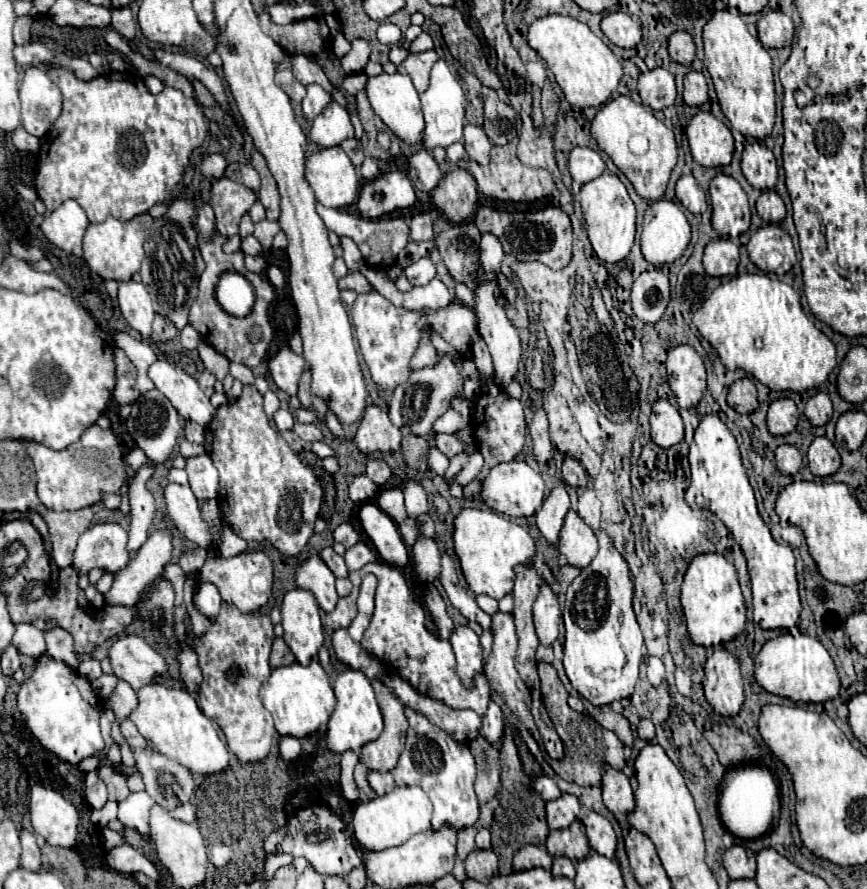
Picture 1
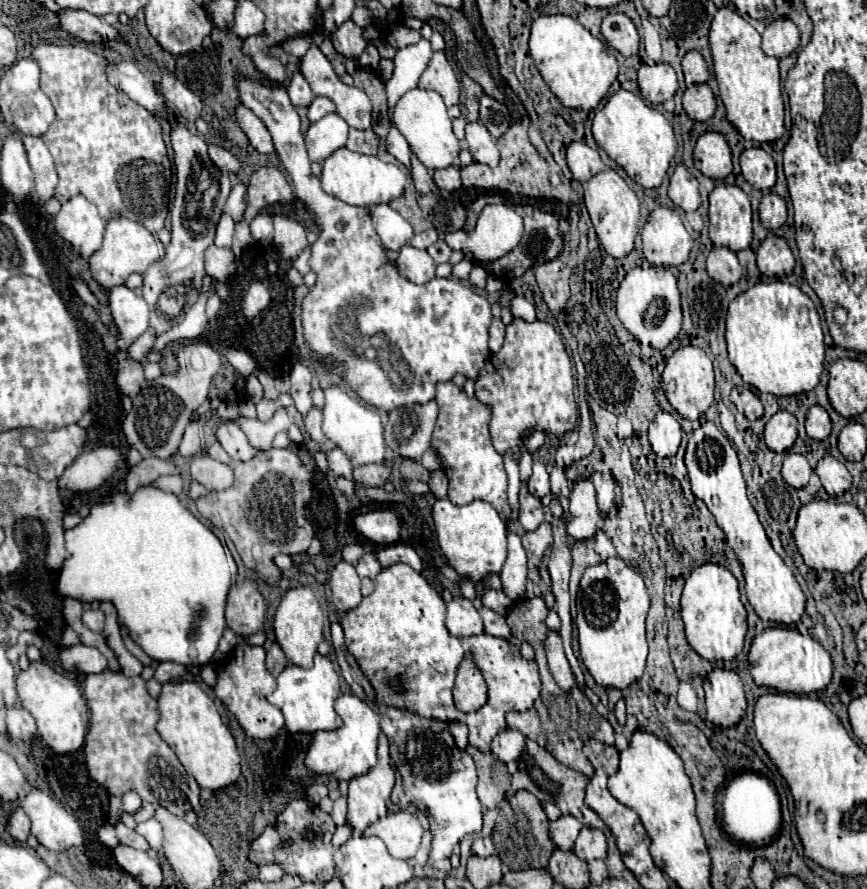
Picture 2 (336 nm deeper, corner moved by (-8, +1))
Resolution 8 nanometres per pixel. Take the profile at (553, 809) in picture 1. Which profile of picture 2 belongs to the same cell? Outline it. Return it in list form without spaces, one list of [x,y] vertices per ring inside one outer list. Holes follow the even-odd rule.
[[[562,815],[550,823],[550,837],[560,849],[572,849],[582,829],[582,823],[572,815]]]

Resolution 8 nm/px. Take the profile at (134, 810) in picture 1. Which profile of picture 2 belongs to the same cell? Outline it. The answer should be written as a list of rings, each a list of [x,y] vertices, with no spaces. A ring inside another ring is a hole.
[[[154,817],[144,821],[144,823],[138,823],[136,825],[136,833],[140,833],[148,841],[148,845],[152,849],[156,849],[156,851],[162,849],[162,827]]]

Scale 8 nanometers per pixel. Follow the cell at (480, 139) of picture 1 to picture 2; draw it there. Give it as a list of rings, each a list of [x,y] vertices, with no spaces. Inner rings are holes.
[[[480,121],[466,125],[466,145],[476,163],[482,163],[488,167],[498,165],[500,157],[498,157],[496,139],[488,133],[488,129]]]

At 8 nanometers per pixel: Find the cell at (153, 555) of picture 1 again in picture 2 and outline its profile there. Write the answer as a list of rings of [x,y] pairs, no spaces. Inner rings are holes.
[[[90,609],[90,611],[84,611],[82,615],[82,621],[88,629],[92,631],[102,631],[104,629],[104,613],[100,609]]]

